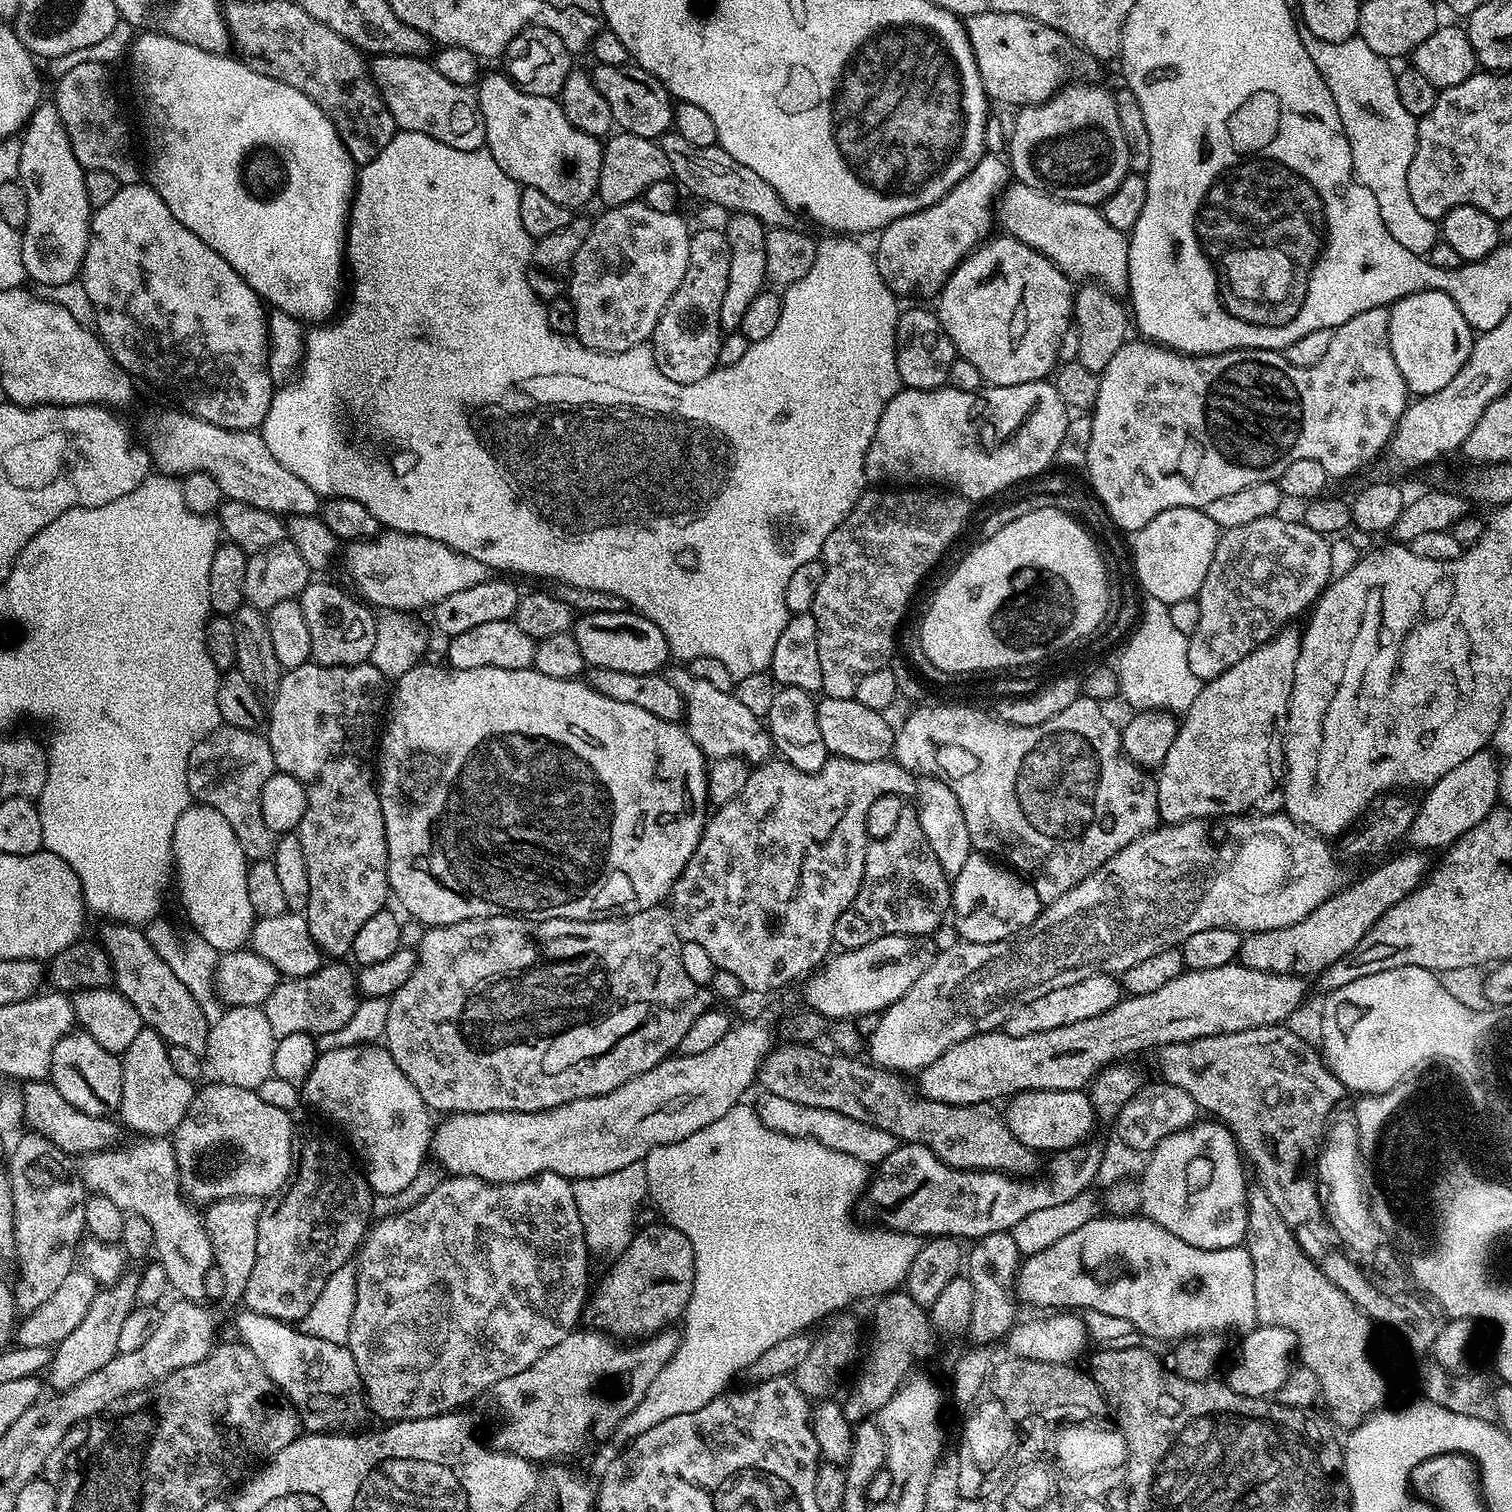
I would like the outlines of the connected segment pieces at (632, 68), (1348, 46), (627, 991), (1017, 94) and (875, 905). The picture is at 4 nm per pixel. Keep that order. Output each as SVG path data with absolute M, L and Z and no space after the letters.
M634 62L622 66L596 64L593 69L590 75L594 86L602 90L602 98L606 98L615 127L619 131L638 134L638 138L659 141L673 127L674 97L668 87L654 78L654 74L642 70Z
M1308 34L1303 37L1303 42L1314 66L1318 66L1326 86L1330 86L1330 94L1334 94L1334 106L1338 106L1338 118L1342 118L1342 130L1350 142L1356 181L1366 186L1370 194L1374 194L1374 199L1378 202L1378 214L1382 214L1382 222L1386 222L1386 230L1390 230L1394 242L1406 246L1406 250L1411 252L1427 254L1438 243L1438 224L1419 213L1406 186L1410 162L1414 162L1416 153L1418 120L1402 107L1396 85L1397 73L1392 72L1388 65L1391 63L1385 57L1370 50L1370 46L1366 46L1366 42L1358 34L1340 42L1322 41Z
M664 906L647 908L641 912L612 914L607 918L597 918L595 920L567 920L566 918L530 920L518 916L479 916L478 918L463 920L457 924L438 924L429 927L427 931L425 931L424 937L420 940L414 974L410 974L410 978L406 978L406 986L398 989L389 999L390 1014L386 1014L386 1030L384 1031L382 1040L389 1054L394 1058L394 1062L398 1062L398 1070L402 1070L402 1074L406 1074L406 1078L410 1078L410 1082L418 1090L418 1094L422 1094L425 1104L428 1105L433 1113L545 1112L546 1110L557 1108L563 1104L569 1104L580 1098L594 1098L602 1094L610 1094L614 1090L618 1090L618 1086L630 1082L633 1078L640 1076L644 1072L649 1072L654 1066L658 1066L663 1060L673 1055L673 1053L679 1049L682 1038L685 1037L690 1026L694 1025L694 1022L697 1021L698 1016L713 1007L714 997L711 991L709 991L705 985L692 981L692 979L686 975L686 969L682 966L682 954L680 953L681 943L680 935L676 932L676 923L674 922L672 913Z
M1005 12L978 14L967 17L966 27L968 41L978 66L978 74L984 83L984 91L988 93L988 99L992 102L1001 100L1004 104L1016 104L1015 106L1041 104L1069 82L1095 81L1096 71L1102 68L1101 61L1091 56L1080 45L1072 43L1067 36L1022 14L1006 14Z
M905 810L894 825L892 833L881 840L872 840L866 850L866 866L862 886L850 902L850 906L834 922L834 934L832 939L835 947L840 950L850 948L861 948L878 938L887 936L919 936L921 938L931 937L931 932L944 920L944 915L949 915L952 906L952 885L950 877L944 872L934 856L930 842L923 833L917 813Z

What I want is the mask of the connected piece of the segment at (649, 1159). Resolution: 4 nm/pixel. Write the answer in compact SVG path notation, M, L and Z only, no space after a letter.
M744 1102L737 1104L729 1112L722 1114L718 1122L702 1126L702 1130L690 1134L690 1138L673 1144L659 1144L642 1161L648 1178L648 1195L654 1201L657 1211L667 1223L682 1230L686 1238L690 1238L690 1246L694 1246L694 1290L690 1294L688 1311L682 1317L683 1324L685 1323L682 1339L674 1356L675 1360L692 1360L692 1396L696 1396L696 1392L713 1392L715 1396L719 1396L739 1372L740 1375L747 1373L748 1367L758 1362L758 1358L766 1354L770 1346L782 1342L782 1338L790 1338L795 1332L811 1329L811 1324L818 1323L823 1316L838 1311L851 1300L856 1300L859 1296L880 1298L897 1291L907 1281L910 1262L914 1262L922 1243L919 1236L885 1230L880 1226L876 1226L873 1232L859 1232L852 1225L852 1207L862 1200L870 1183L869 1165L838 1150L830 1150L822 1146L822 1142L809 1140L806 1136L787 1136L770 1130L761 1122L755 1107L748 1105L747 1108L746 1105Z

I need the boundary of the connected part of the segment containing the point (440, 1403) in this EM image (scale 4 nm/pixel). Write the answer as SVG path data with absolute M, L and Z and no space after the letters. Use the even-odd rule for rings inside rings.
M540 1172L536 1176L529 1178L529 1180L518 1180L509 1184L491 1184L485 1180L479 1180L476 1176L449 1175L447 1178L442 1179L439 1186L434 1190L430 1190L430 1194L427 1194L418 1203L409 1208L404 1208L400 1212L396 1212L393 1216L377 1219L369 1227L364 1237L364 1242L358 1249L358 1259L354 1264L356 1269L356 1301L354 1302L354 1318L350 1326L350 1338L346 1346L352 1352L354 1362L358 1366L360 1383L363 1391L366 1393L366 1400L372 1403L373 1410L384 1419L384 1422L421 1420L431 1416L441 1416L444 1412L455 1412L463 1409L465 1407L463 1404L470 1403L475 1396L480 1396L483 1392L485 1395L495 1384L502 1382L502 1378L510 1378L510 1374L522 1374L522 1370L526 1370L526 1366L534 1366L534 1362L538 1362L538 1358L542 1358L542 1354L546 1354L546 1350L558 1346L558 1342L562 1342L562 1338L566 1338L566 1334L573 1332L577 1325L579 1325L576 1323L579 1322L580 1316L582 1320L582 1313L585 1311L586 1301L590 1296L590 1288L588 1292L588 1260L590 1260L590 1253L584 1241L582 1219L580 1219L578 1208L575 1205L572 1185L573 1181L567 1180L565 1176L559 1176L553 1172Z

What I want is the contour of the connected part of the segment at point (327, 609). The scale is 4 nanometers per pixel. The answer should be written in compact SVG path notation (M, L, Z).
M324 578L313 579L298 597L310 630L312 660L327 668L348 668L351 664L371 661L377 622L377 617L372 616L373 609L351 591L343 592L338 585L320 579Z

